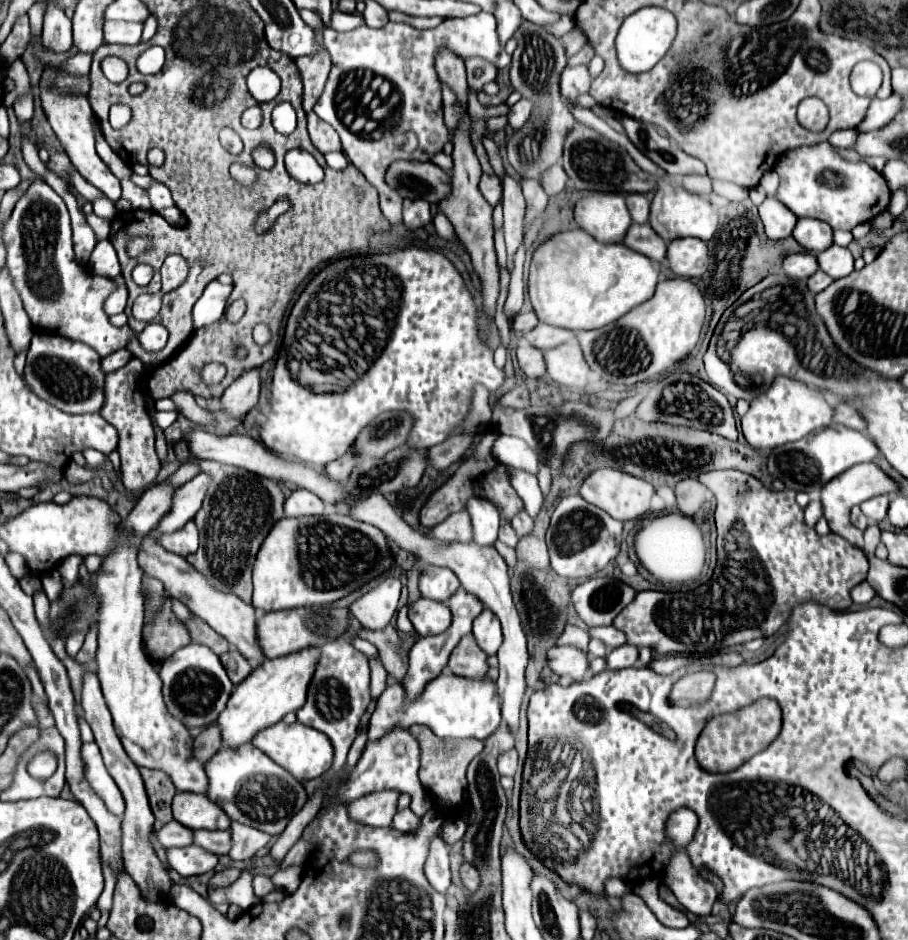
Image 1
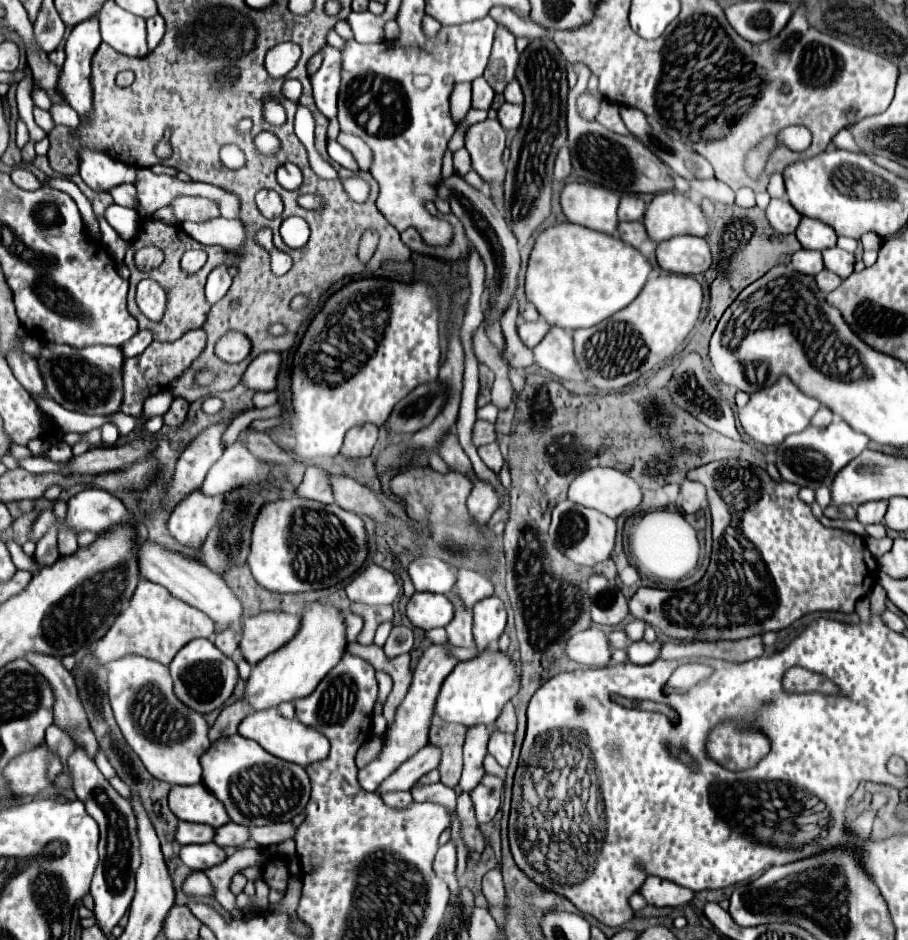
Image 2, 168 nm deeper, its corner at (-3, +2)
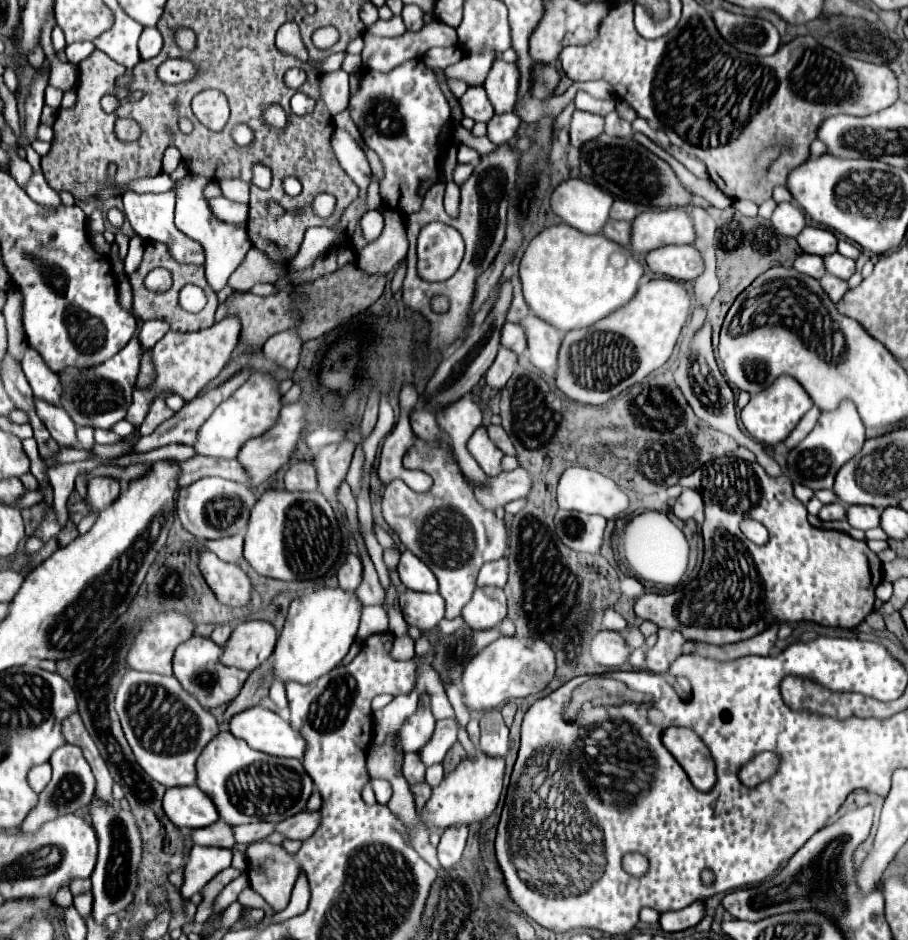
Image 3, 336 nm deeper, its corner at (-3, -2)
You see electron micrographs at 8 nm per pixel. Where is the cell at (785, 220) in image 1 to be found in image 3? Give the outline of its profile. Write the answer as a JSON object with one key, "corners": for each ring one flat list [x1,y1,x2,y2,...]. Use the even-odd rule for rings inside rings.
{"corners":[[792,202,778,204,770,220,772,220,772,226,784,236,798,236,802,232,802,228,806,226,802,210,798,206,794,206]]}

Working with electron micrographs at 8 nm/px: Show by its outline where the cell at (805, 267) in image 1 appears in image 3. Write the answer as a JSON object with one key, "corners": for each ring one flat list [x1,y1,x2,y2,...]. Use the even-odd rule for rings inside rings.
{"corners":[[800,254,794,262,794,268,806,276,812,276,812,278,822,278,826,274,824,270,824,264,822,264,822,256,814,256,814,254]]}

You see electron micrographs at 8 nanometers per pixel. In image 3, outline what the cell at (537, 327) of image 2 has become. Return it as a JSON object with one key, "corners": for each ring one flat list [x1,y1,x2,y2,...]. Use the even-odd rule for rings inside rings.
{"corners":[[506,322,506,328,502,328,502,346,510,348,516,354,522,354,528,348,528,340,526,340,524,328,520,324]]}

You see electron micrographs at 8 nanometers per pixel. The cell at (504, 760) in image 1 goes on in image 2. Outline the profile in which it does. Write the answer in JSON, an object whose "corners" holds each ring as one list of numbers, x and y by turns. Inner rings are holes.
{"corners":[[490,728,490,740,488,740,488,754,492,754,502,768,510,764,512,758,512,746,514,746,514,734,498,732,496,728]]}

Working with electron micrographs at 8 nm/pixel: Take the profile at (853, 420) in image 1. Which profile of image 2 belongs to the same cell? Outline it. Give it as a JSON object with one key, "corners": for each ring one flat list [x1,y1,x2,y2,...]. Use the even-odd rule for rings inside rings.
{"corners":[[822,406,822,408,812,416,812,426,824,428,824,426,828,426,828,422,832,422,832,412]]}

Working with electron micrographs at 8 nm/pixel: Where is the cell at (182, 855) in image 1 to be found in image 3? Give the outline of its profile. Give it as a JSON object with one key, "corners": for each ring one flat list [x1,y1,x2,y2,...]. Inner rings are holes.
{"corners":[[194,846,184,866,184,886,180,890,182,898,188,900,192,894,200,892,218,872,230,868,230,864,232,864,232,850]]}

